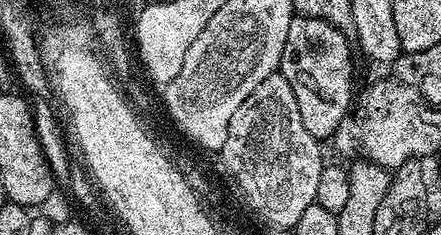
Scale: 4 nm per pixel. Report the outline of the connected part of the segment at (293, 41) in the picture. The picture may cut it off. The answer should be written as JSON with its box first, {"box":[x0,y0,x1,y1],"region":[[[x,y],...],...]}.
{"box":[279,16,355,140],"region":[[[294,16],[291,28],[287,28],[287,44],[283,44],[279,73],[291,84],[291,92],[295,92],[303,128],[318,140],[332,139],[355,102],[353,60],[345,38],[348,38],[346,31],[314,18]]]}

